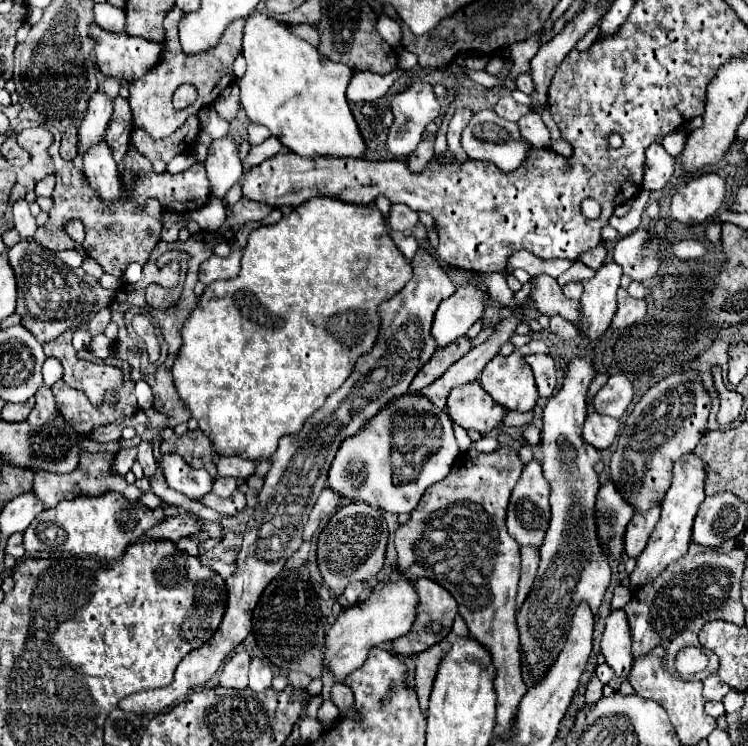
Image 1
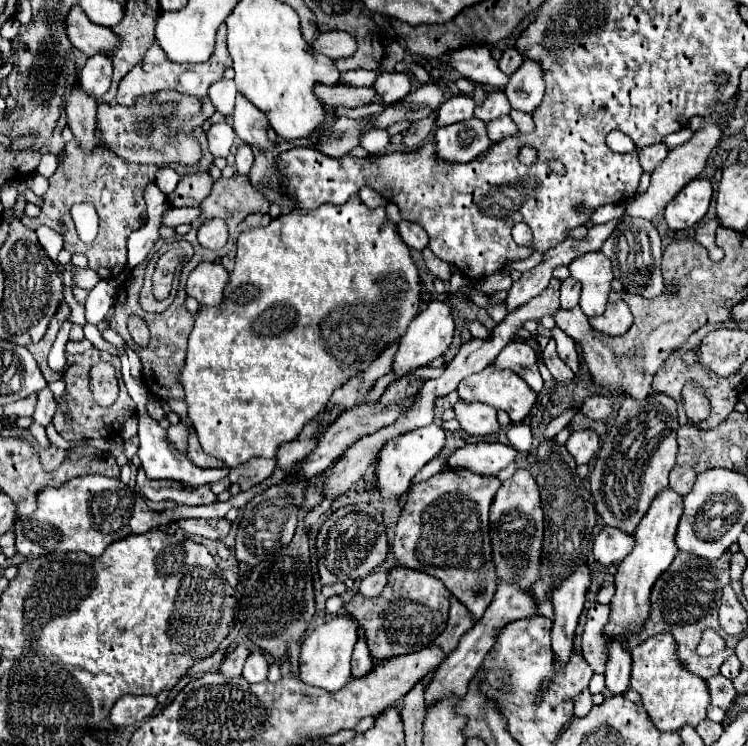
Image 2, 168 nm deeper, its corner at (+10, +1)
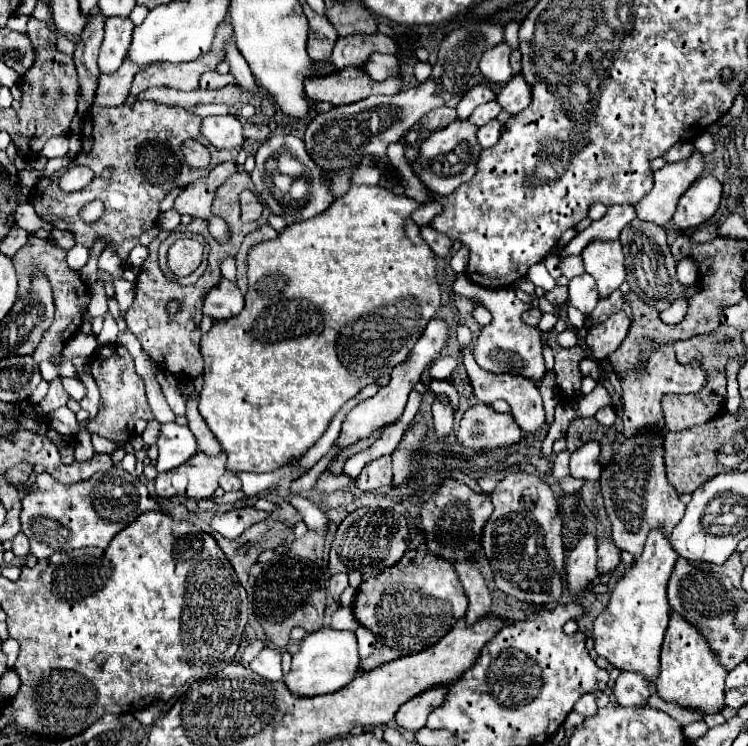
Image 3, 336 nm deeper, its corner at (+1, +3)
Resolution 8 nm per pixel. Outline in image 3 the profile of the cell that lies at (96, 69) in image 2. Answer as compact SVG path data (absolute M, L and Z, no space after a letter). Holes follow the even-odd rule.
M120 16L106 18L104 42L100 46L100 56L98 56L100 72L110 74L120 68L120 64L126 58L126 46L130 46L132 28L134 24L130 18L120 18Z

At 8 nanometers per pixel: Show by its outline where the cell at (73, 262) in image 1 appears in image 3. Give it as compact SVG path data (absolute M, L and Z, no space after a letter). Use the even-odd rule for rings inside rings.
M76 244L74 250L68 250L68 264L74 270L80 270L88 262L88 248Z

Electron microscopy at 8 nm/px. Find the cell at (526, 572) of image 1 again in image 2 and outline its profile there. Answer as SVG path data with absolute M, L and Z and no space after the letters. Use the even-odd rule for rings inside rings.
M501 582L499 588L497 588L497 594L487 610L487 614L483 614L481 622L477 622L461 640L459 640L459 646L455 648L453 654L449 654L445 658L445 662L437 668L435 672L435 678L433 682L429 684L429 690L425 692L425 704L431 704L435 700L441 700L449 694L467 694L467 684L469 680L473 678L473 674L477 672L477 668L481 666L483 658L487 656L487 652L493 648L495 640L497 640L497 634L503 626L507 626L509 622L513 620L521 620L521 618L529 618L533 614L541 614L541 616L547 616L553 621L553 604L541 604L541 606L535 606L533 598L529 598L529 594L525 594L525 590L521 590L521 586L517 582Z

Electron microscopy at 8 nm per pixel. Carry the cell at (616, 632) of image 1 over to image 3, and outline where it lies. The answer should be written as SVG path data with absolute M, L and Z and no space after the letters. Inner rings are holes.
M620 672L612 692L620 706L646 706L650 684L642 680L642 676L638 676L636 672Z

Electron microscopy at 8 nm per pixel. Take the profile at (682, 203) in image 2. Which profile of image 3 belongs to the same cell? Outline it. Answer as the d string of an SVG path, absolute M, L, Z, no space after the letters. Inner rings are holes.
M714 176L698 178L680 198L676 214L672 218L678 230L700 226L710 220L722 200L722 184Z

